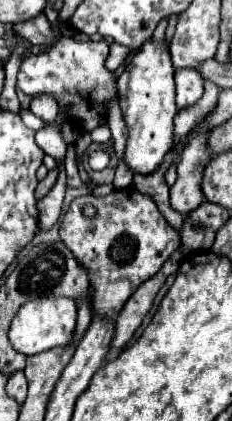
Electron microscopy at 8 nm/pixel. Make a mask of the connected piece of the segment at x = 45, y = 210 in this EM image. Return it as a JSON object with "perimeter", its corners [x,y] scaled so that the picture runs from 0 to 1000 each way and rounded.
{"perimeter":[[[280,397],[254,401],[254,425],[237,435],[237,449],[220,449],[185,473],[159,477],[168,492],[168,544],[220,544],[254,511],[263,511],[263,487],[272,487],[272,468],[280,468]]]}

